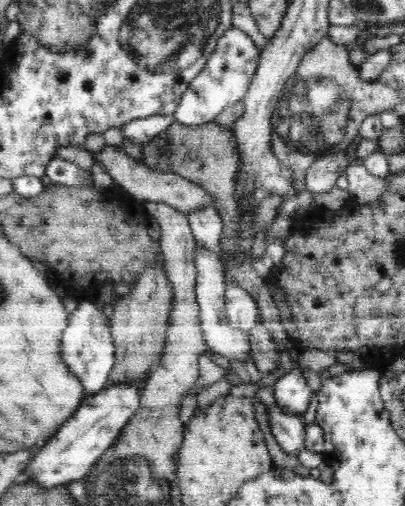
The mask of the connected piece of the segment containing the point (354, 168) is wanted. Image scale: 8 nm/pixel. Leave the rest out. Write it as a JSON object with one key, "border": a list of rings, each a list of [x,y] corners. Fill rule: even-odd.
{"border":[[[357,161],[349,163],[345,170],[349,181],[349,194],[359,205],[376,203],[389,188],[388,178],[374,177]]]}

